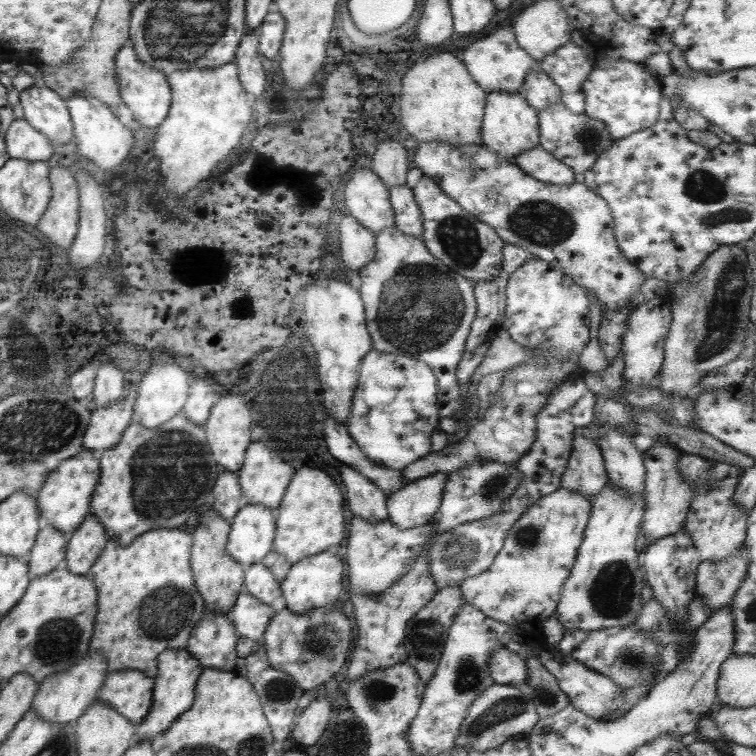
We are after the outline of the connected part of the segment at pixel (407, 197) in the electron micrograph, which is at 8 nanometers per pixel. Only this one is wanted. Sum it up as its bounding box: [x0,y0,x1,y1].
[389,186,423,240]

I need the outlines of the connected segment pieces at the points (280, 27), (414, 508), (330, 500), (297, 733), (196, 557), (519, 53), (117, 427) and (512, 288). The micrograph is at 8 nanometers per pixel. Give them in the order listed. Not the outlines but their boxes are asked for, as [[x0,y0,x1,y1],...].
[[258,9,285,60],[387,473,448,529],[273,468,347,564],[291,700,332,748],[190,507,245,615],[461,27,539,94],[83,397,134,454],[504,258,590,363]]

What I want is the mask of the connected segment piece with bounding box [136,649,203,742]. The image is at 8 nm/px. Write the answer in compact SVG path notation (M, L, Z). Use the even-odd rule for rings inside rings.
M165 651L157 657L157 674L154 680L154 690L150 711L140 726L136 727L136 740L150 740L162 736L178 716L187 712L194 703L195 686L199 675L203 672L198 662L187 652Z

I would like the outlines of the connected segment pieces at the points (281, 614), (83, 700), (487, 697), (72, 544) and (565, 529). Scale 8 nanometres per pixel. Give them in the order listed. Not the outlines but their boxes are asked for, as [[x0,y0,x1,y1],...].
[[263,605,353,691],[31,656,107,728],[453,684,539,752],[64,513,107,576],[460,487,592,628]]

